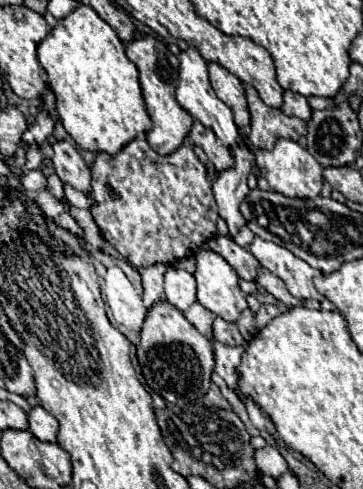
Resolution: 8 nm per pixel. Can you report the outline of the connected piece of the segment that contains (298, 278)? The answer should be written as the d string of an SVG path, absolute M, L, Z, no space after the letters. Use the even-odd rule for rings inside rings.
M254 237L254 241L248 245L248 251L260 261L260 265L264 265L274 275L278 275L284 281L286 289L296 299L300 301L306 301L306 299L322 301L324 299L324 295L318 293L314 287L314 277L320 277L320 271L312 269L306 261L302 261L288 249L272 241Z

